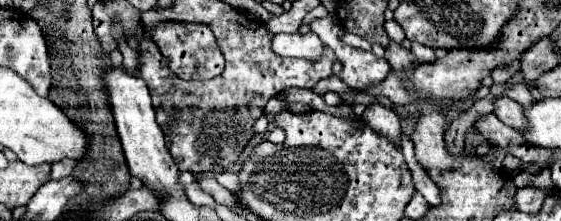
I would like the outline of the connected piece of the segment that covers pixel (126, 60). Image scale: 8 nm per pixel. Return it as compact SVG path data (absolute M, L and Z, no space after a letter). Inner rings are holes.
M121 37L119 51L123 53L123 67L125 67L129 73L137 73L137 71L139 71L139 55L137 55L135 49L131 49L131 47L125 43L125 37Z

